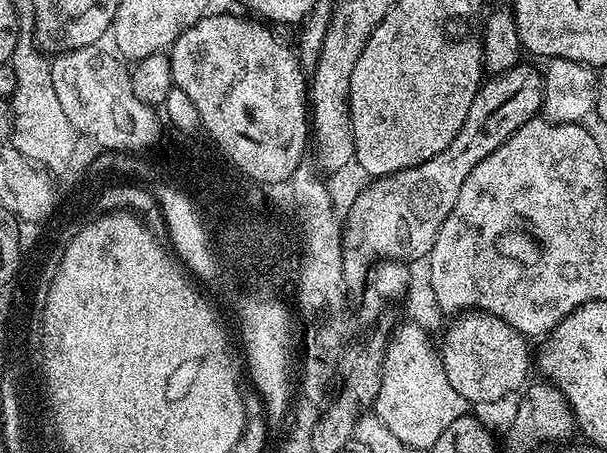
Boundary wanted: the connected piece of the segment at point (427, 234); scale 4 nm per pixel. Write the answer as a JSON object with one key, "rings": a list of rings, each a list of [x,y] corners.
{"rings":[[[528,62],[516,64],[511,70],[507,70],[498,76],[489,76],[482,83],[481,88],[475,94],[475,102],[471,102],[471,110],[467,114],[467,122],[455,134],[451,141],[451,146],[443,150],[443,154],[435,154],[427,162],[419,166],[411,166],[407,170],[399,170],[394,176],[382,176],[369,182],[369,185],[357,196],[357,201],[353,204],[349,216],[347,212],[347,236],[351,241],[357,240],[357,256],[365,260],[368,256],[374,258],[409,258],[412,252],[428,254],[433,248],[435,238],[447,222],[447,214],[459,202],[459,190],[463,190],[463,182],[487,154],[499,150],[519,126],[523,126],[527,121],[534,119],[542,111],[545,99],[545,85],[540,71],[537,72]]]}

